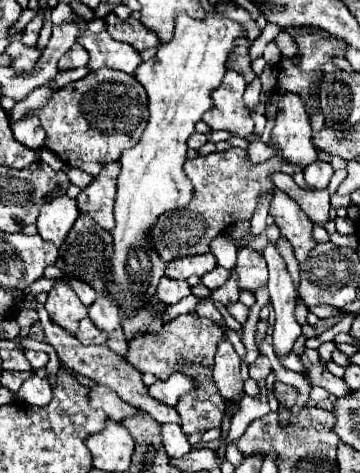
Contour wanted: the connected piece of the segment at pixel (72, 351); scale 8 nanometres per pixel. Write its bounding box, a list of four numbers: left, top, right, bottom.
[36,304,180,424]

